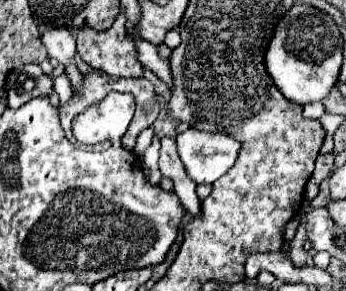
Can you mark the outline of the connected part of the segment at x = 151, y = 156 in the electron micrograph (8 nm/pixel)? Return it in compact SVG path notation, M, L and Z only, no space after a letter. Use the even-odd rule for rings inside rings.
M155 136L153 142L149 144L149 148L143 152L141 160L143 160L143 172L145 172L145 178L151 182L151 184L159 184L161 180L161 172L159 172L159 166L157 166L157 158L159 158L159 146L161 146L161 140Z

